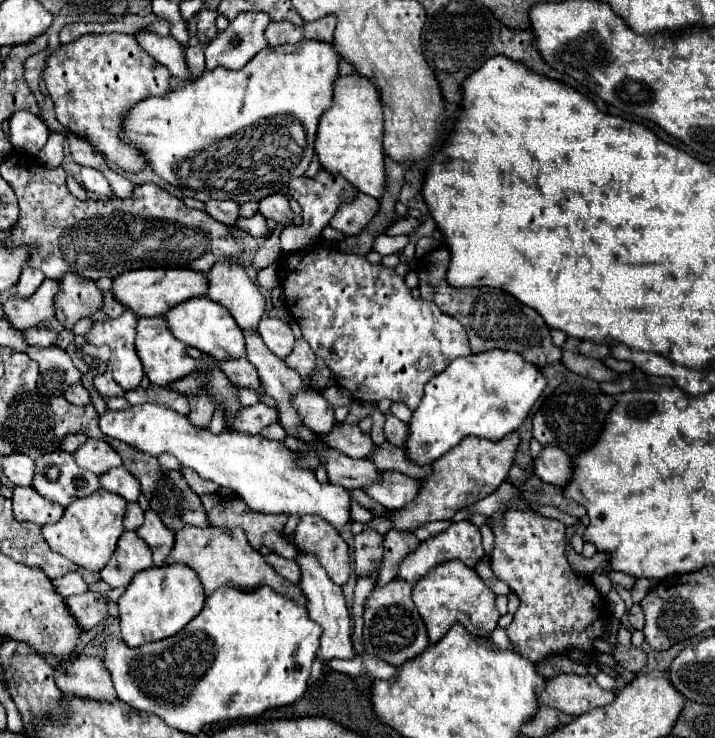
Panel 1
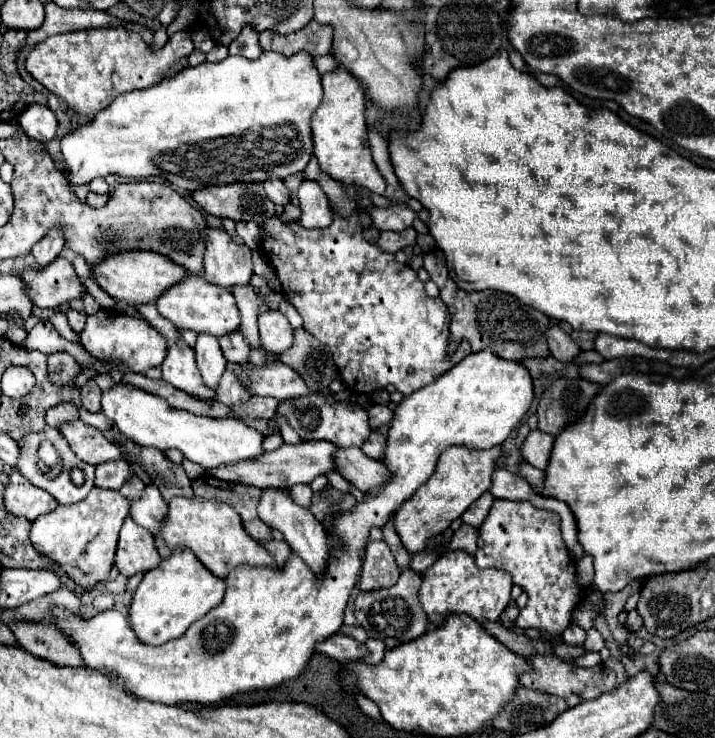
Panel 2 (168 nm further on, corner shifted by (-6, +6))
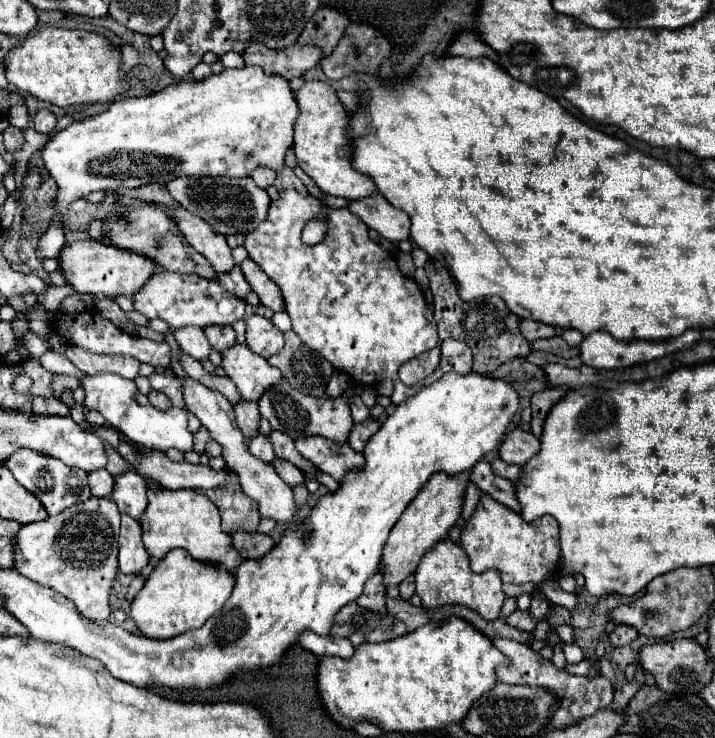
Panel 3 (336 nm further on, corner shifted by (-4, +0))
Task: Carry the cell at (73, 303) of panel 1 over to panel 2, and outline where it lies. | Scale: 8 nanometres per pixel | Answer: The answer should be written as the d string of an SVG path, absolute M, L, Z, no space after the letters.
M57 257L57 261L41 271L25 269L21 279L25 285L29 285L29 289L33 289L33 301L37 307L55 309L67 301L81 299L87 293L85 285L75 273L75 267L63 257Z

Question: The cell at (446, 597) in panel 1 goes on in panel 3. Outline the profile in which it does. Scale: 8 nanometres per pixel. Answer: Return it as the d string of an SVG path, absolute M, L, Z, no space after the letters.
M443 539L435 543L435 547L431 547L427 555L423 555L415 571L415 585L417 585L417 595L423 599L423 607L427 609L435 609L441 605L465 605L477 611L487 621L493 621L501 615L505 593L501 589L499 573L495 569L489 569L485 573L473 573L469 567L467 553L451 539Z

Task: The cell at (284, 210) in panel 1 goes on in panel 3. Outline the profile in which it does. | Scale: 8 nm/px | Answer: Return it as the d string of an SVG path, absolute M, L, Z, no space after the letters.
M257 167L257 169L251 173L251 179L253 179L259 187L267 189L267 187L273 185L273 181L275 181L275 171L269 169L269 167Z

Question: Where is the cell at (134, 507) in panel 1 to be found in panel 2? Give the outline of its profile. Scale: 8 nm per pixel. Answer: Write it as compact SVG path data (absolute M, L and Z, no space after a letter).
M133 477L133 481L127 481L125 487L119 489L119 493L125 495L129 501L139 499L143 495L143 491L145 491L145 485L143 485L143 481L139 477Z

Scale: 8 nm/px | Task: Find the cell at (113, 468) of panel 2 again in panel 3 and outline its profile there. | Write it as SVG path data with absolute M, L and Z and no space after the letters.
M97 469L89 473L89 489L93 497L111 497L113 491L113 475L105 469Z

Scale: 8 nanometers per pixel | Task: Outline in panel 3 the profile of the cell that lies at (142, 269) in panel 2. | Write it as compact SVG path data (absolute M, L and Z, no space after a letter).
M93 239L85 241L75 241L71 245L65 245L59 253L59 267L61 273L77 293L87 293L87 295L105 295L105 297L117 297L117 295L135 295L139 285L149 279L157 265L149 257L141 257L133 251L127 249L117 249Z

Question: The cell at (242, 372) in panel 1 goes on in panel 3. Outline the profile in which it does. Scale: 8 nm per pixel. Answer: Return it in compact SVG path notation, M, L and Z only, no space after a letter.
M209 325L203 329L203 333L217 351L223 351L235 343L235 331L229 325Z

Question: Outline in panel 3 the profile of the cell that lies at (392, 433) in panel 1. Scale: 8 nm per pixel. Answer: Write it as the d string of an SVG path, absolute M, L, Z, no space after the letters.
M353 397L351 399L351 415L353 415L353 419L355 419L355 423L363 423L363 421L367 421L369 419L369 407L365 407L365 403L361 401L361 397Z

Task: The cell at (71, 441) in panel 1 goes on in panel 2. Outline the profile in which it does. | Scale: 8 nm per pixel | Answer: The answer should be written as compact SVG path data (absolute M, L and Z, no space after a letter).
M61 403L61 405L55 405L53 409L49 409L45 421L49 427L55 427L59 429L63 423L69 423L69 421L75 421L79 419L79 411L73 403Z

